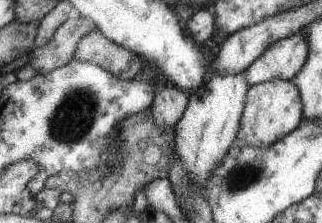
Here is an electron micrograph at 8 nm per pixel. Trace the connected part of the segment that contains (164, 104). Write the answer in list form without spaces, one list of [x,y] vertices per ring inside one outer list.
[[[168,84],[157,92],[152,104],[152,117],[162,129],[176,130],[176,124],[186,113],[190,97],[182,91]]]

